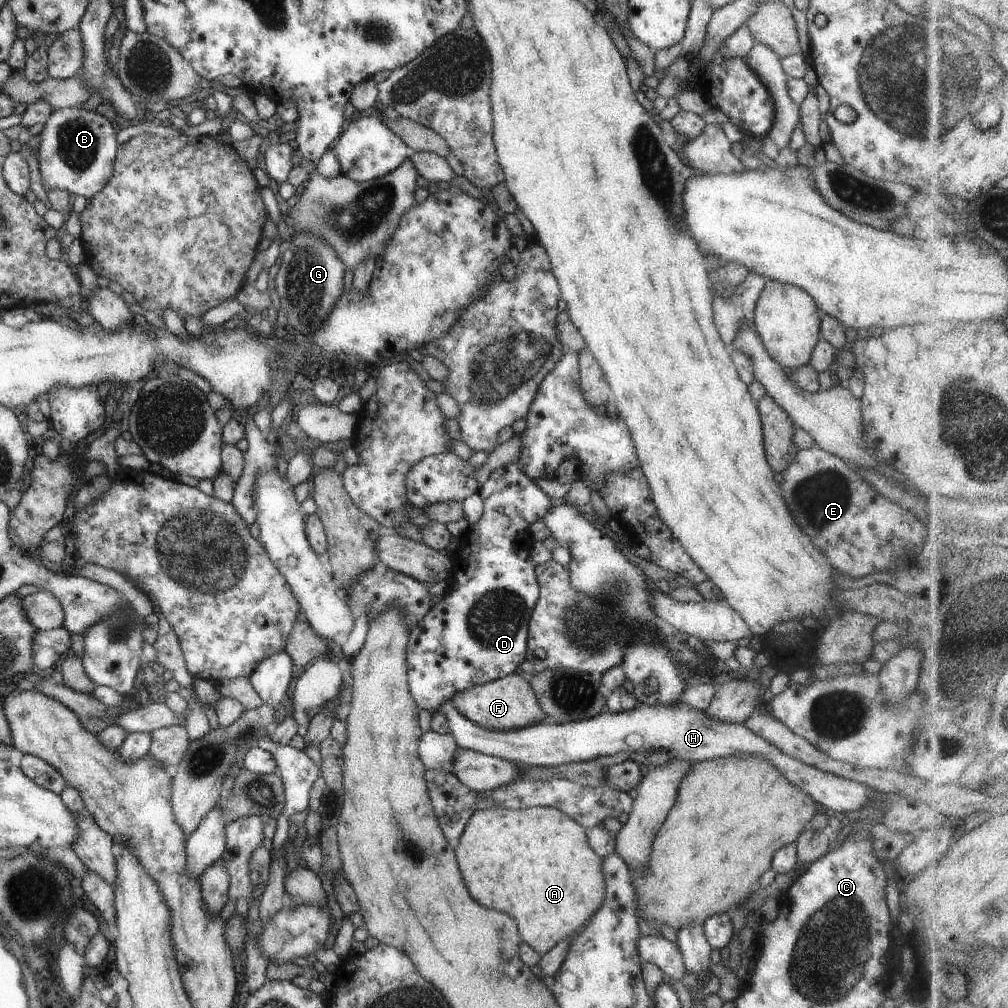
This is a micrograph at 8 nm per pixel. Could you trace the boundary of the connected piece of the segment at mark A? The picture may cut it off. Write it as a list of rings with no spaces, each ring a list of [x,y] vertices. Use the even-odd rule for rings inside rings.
[[[550,807],[480,809],[467,820],[454,850],[454,858],[473,900],[480,906],[511,916],[518,926],[521,942],[541,956],[559,940],[573,936],[602,904],[602,858],[589,847],[585,832],[571,818]]]

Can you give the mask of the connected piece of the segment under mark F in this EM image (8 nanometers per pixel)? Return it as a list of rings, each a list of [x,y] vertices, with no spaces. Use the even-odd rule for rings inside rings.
[[[510,673],[483,685],[471,686],[454,693],[450,702],[467,721],[491,731],[519,729],[544,717],[523,674]]]

